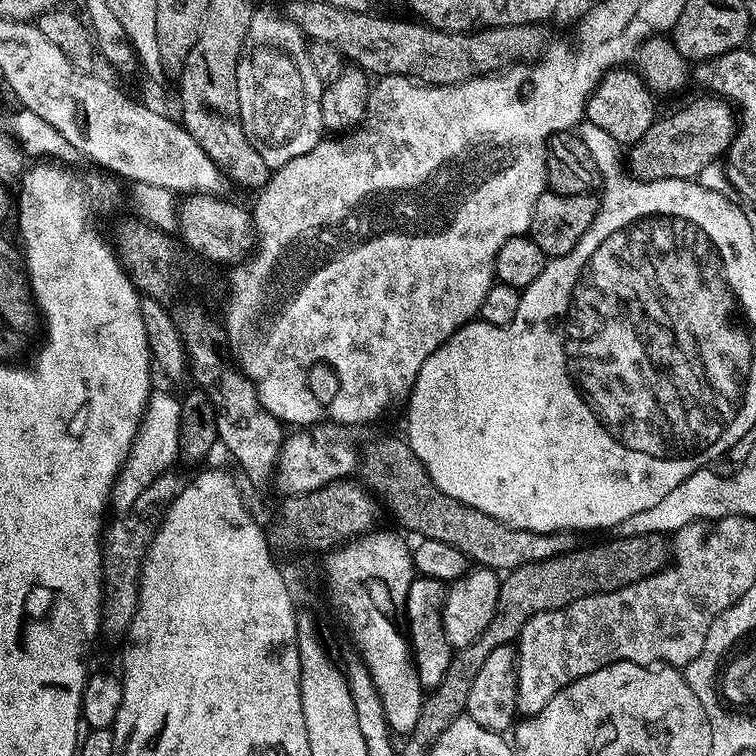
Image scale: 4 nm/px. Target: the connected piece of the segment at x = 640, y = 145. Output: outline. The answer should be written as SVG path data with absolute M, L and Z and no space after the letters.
M721 97L688 103L668 118L659 117L634 145L631 145L629 173L636 180L684 180L699 177L701 170L715 163L729 148L736 133L731 105Z

